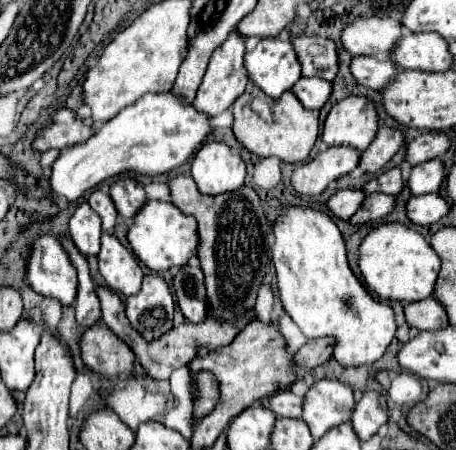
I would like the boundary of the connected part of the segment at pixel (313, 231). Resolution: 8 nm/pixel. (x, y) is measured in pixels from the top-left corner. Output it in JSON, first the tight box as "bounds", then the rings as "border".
{"bounds":[272,204,396,368],"border":[[[280,204],[280,212],[282,214],[276,218],[272,226],[274,236],[276,236],[276,242],[272,246],[272,262],[276,266],[278,288],[280,288],[284,310],[290,314],[290,318],[298,324],[298,328],[308,338],[334,336],[336,346],[334,346],[332,356],[344,368],[358,368],[364,364],[374,364],[376,360],[382,358],[382,354],[386,352],[396,332],[392,308],[384,302],[376,302],[360,284],[360,280],[354,276],[354,272],[348,266],[344,238],[328,214],[314,208],[296,206],[296,204]]]}

